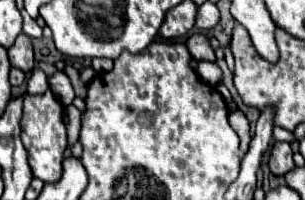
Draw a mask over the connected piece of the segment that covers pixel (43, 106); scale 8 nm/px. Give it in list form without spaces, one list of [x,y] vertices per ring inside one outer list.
[[[51,91],[43,95],[27,95],[25,97],[25,109],[23,109],[23,145],[29,153],[29,163],[33,169],[33,175],[39,177],[45,183],[59,181],[59,175],[63,171],[61,161],[67,149],[67,135],[65,135],[65,125],[63,125],[63,105],[55,99]]]

